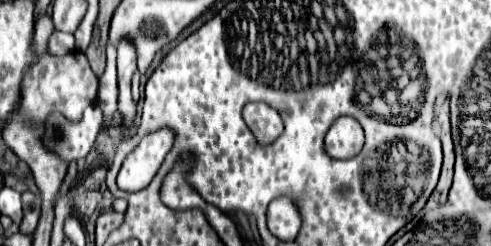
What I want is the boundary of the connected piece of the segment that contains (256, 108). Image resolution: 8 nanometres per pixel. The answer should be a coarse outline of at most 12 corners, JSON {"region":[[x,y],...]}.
{"region":[[248,103],[244,121],[260,145],[284,130],[280,113],[266,103]]}

